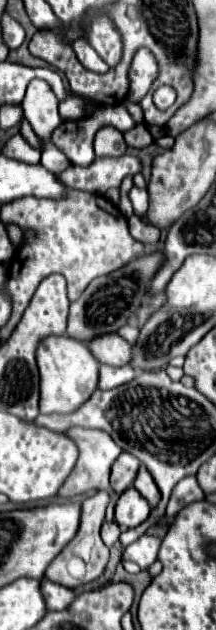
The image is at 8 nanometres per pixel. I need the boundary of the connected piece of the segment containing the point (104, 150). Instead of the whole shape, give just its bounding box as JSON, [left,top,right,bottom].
[94,126,127,157]

